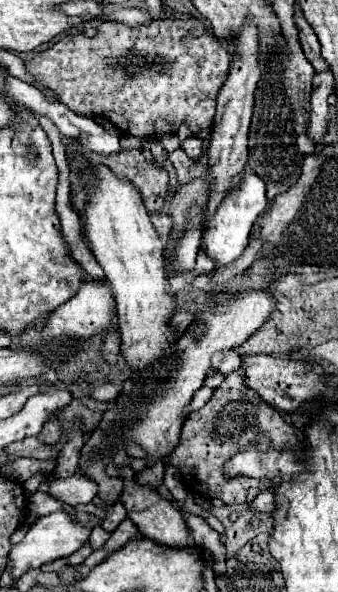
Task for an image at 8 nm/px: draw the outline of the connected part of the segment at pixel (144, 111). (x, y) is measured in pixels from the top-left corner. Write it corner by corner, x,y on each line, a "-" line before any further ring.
104,22
98,26
94,38
88,38
82,32
64,34
54,46
38,52
24,66
38,86
50,88
74,114
84,118
104,116
124,134
132,134
144,142
162,138
164,134
176,134
182,124
190,128
190,136
210,130
214,120
214,100
224,74
228,74
228,62
228,52
222,52
220,40
212,34
202,34
202,26
196,22
194,26
186,26
186,22
152,22
142,28

